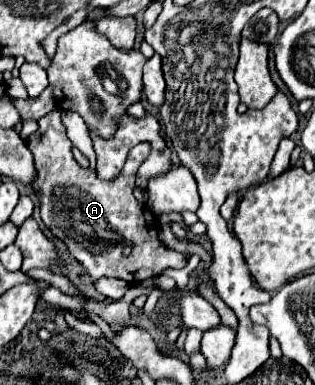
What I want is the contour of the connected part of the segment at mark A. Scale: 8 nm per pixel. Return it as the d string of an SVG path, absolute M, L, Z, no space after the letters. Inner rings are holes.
M60 109L50 111L38 123L38 131L30 135L30 141L26 141L26 145L30 147L34 155L34 165L38 167L38 183L42 183L40 217L46 227L66 243L72 257L88 271L92 283L102 277L140 281L146 277L141 275L140 271L146 273L148 267L153 276L158 276L166 267L186 267L186 255L166 247L158 239L158 225L154 213L148 211L148 207L144 207L142 203L138 203L134 197L136 171L150 155L150 143L136 145L130 151L126 165L118 179L114 179L114 183L102 183L94 171L82 169L76 163L70 139L66 137L66 127L60 121ZM138 241L144 241L144 245L136 245ZM128 245L132 245L132 251L130 255L124 255L124 247Z

